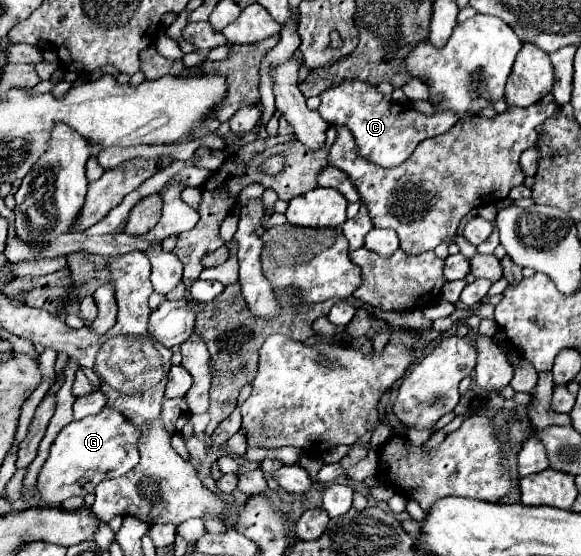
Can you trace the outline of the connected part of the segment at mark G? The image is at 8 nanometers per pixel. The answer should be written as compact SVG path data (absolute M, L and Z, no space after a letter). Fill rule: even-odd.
M104 406L98 414L70 422L54 440L50 456L40 470L38 492L42 500L62 504L70 496L86 496L88 492L94 492L94 488L104 480L124 476L140 460L138 440L140 428L110 406Z

